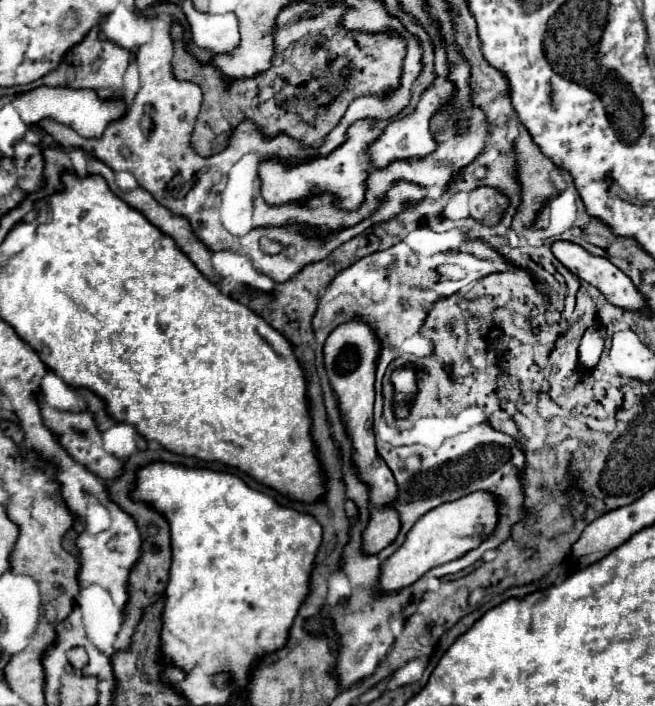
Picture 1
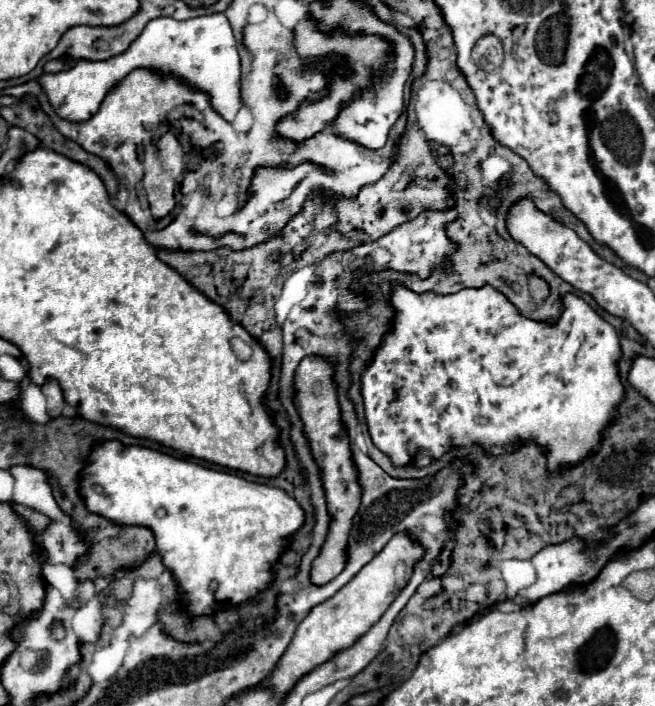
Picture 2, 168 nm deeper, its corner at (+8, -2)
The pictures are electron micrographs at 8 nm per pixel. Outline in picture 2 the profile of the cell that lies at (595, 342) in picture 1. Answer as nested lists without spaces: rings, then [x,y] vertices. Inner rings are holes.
[[[394,286],[392,304],[398,310],[396,328],[394,328],[394,332],[386,334],[382,344],[376,348],[374,362],[362,374],[364,412],[366,412],[372,442],[392,458],[394,466],[402,466],[402,464],[412,462],[412,458],[416,454],[430,454],[434,458],[440,458],[450,448],[450,444],[454,444],[454,446],[470,446],[470,444],[478,442],[490,454],[506,454],[506,452],[510,452],[514,448],[514,442],[518,438],[532,440],[532,442],[540,444],[542,450],[546,452],[548,468],[552,472],[558,466],[574,466],[576,462],[580,462],[588,452],[598,448],[600,432],[602,432],[604,424],[608,424],[612,420],[616,404],[624,396],[624,388],[622,388],[622,384],[618,380],[618,366],[616,366],[616,360],[620,356],[620,342],[618,342],[616,330],[606,320],[602,320],[582,298],[578,298],[574,294],[566,294],[562,298],[562,302],[564,302],[564,312],[562,312],[560,320],[554,326],[550,326],[550,324],[534,322],[534,320],[528,320],[528,318],[520,316],[516,312],[516,308],[506,300],[506,296],[496,292],[490,286],[466,288],[466,290],[460,290],[458,294],[448,294],[448,296],[440,296],[440,294],[434,294],[434,292],[414,294],[414,292],[406,290],[406,288]]]

